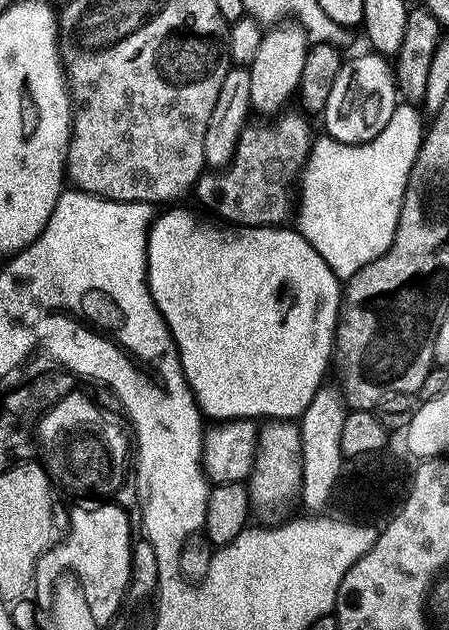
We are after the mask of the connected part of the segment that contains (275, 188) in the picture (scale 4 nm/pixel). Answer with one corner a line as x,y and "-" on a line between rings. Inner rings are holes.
297,112
280,113
274,119
274,125
269,122
263,126
259,120
246,123
239,135
234,158
226,170
211,170
200,176
195,194
209,211
220,216
220,221
244,228
279,226
286,221
283,219
287,211
293,208
292,197
291,200
287,197
289,182
292,183
302,171
313,143
309,118

